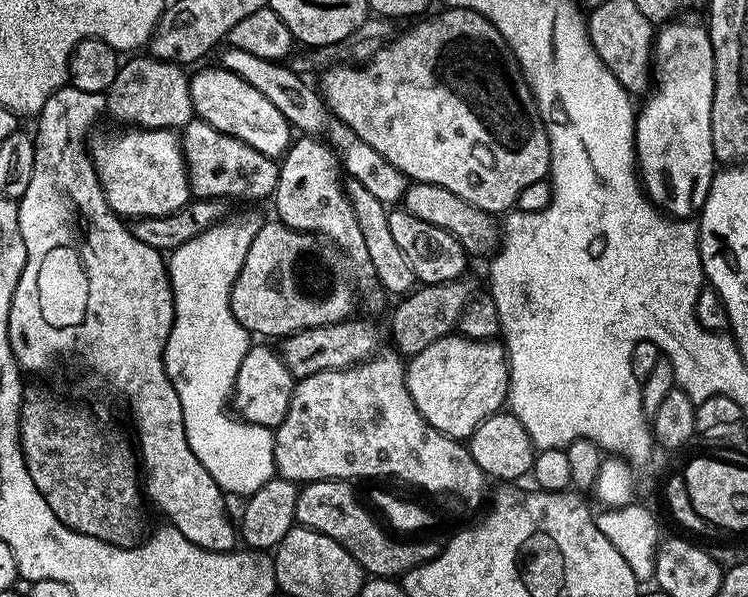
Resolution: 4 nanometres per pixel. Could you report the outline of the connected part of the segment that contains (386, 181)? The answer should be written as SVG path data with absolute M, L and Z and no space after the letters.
M231 46L225 47L225 49L220 56L219 63L226 70L238 74L238 78L250 82L250 86L254 86L254 90L258 90L258 94L266 94L266 98L270 98L270 102L274 102L274 106L278 106L278 110L282 110L282 114L297 133L327 138L343 171L345 173L348 171L347 175L351 179L357 180L365 190L374 194L374 198L378 198L387 206L395 205L392 203L395 200L397 203L403 197L406 191L404 173L399 172L390 162L386 162L386 158L382 158L382 154L378 154L376 150L366 146L366 142L362 142L362 138L358 138L358 134L354 134L354 130L350 130L350 126L343 124L329 110L328 103L319 91L313 85L311 88L294 69L287 68L287 63L258 58L254 54L246 54L246 50L238 50Z

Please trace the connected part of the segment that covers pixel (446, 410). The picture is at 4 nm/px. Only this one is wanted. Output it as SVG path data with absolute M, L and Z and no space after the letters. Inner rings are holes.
M449 334L434 341L406 364L410 398L422 418L442 434L461 442L486 418L505 407L508 398L508 354L496 340L472 340Z

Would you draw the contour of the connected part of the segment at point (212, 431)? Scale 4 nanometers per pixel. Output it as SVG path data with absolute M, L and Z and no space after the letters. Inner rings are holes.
M231 216L210 226L198 234L198 238L190 238L190 242L178 246L167 257L176 317L164 347L164 373L170 378L174 390L178 390L178 402L182 402L182 422L186 426L186 442L190 450L194 450L194 458L206 466L210 478L214 478L225 494L232 495L233 492L236 496L247 498L266 487L277 475L274 458L276 437L273 429L249 424L229 411L238 366L242 366L242 358L246 358L250 347L250 333L240 325L238 318L234 318L230 298L234 282L242 270L242 262L246 262L246 250L250 250L250 242L254 242L254 234L258 234L262 223L261 217Z

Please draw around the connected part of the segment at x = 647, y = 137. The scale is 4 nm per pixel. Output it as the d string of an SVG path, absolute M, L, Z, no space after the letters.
M665 23L654 36L655 84L644 109L639 109L635 117L636 163L648 199L665 213L684 218L692 208L692 188L696 188L696 204L703 206L718 171L710 130L714 110L714 46L703 23L676 23Z

